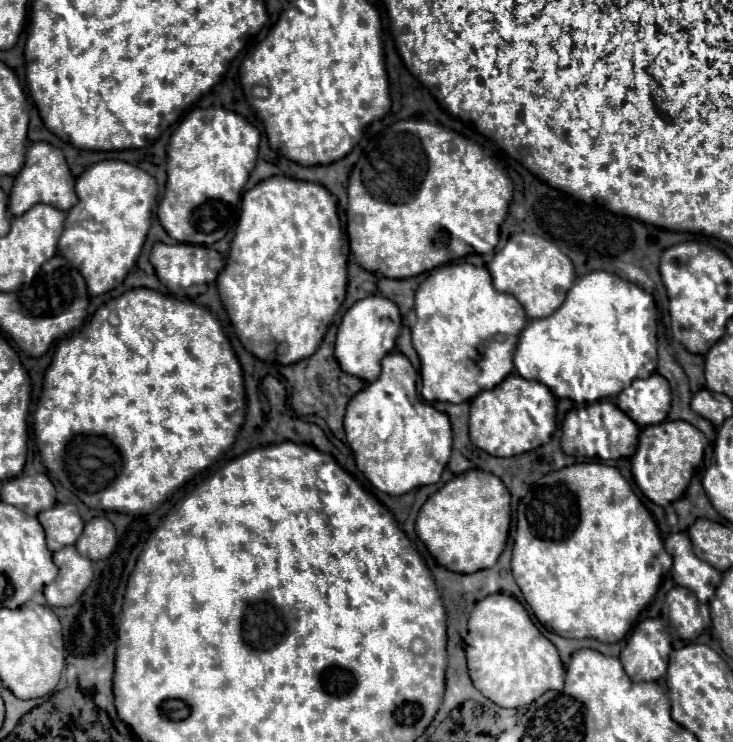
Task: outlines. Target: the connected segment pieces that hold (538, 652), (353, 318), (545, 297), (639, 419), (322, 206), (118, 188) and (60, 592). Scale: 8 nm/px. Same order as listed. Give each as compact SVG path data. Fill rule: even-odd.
M491 594L475 604L468 620L465 652L475 688L503 708L529 706L537 696L563 688L565 668L553 642L533 624L525 606L509 594Z
M373 294L355 302L345 312L337 330L335 356L339 366L347 374L353 374L365 382L373 382L381 372L383 356L395 348L399 328L401 328L401 314L399 314L399 306L393 300Z
M513 234L503 250L495 254L495 258L487 264L493 284L499 292L507 292L515 296L529 318L545 318L553 314L561 300L565 300L565 292L573 286L575 270L573 262L549 240L537 236L537 234Z
M655 372L645 380L633 380L615 402L639 426L661 424L671 408L671 388L669 382Z
M273 176L243 194L241 218L231 240L227 268L217 278L217 288L241 344L253 356L265 362L295 364L317 350L345 300L347 256L341 248L343 232L337 202L325 186Z
M103 160L91 168L87 168L76 180L75 192L79 202L69 210L65 220L65 230L59 238L57 252L73 262L77 270L85 276L87 288L91 296L105 294L117 288L125 276L137 264L139 255L145 243L152 222L152 208L156 206L158 198L157 182L153 176L143 172L141 168L121 162L121 160Z
M65 546L53 554L53 562L59 568L55 582L45 586L45 598L49 606L71 606L93 582L91 560L81 556L75 546Z

